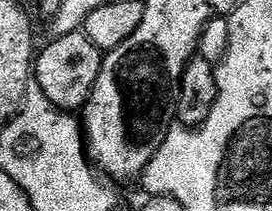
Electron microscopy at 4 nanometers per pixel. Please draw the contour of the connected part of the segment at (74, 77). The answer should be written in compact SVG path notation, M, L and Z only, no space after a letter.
M70 33L48 40L48 45L38 50L33 66L33 81L45 91L45 99L60 111L79 111L87 104L89 95L101 75L104 50L95 46L86 33Z

